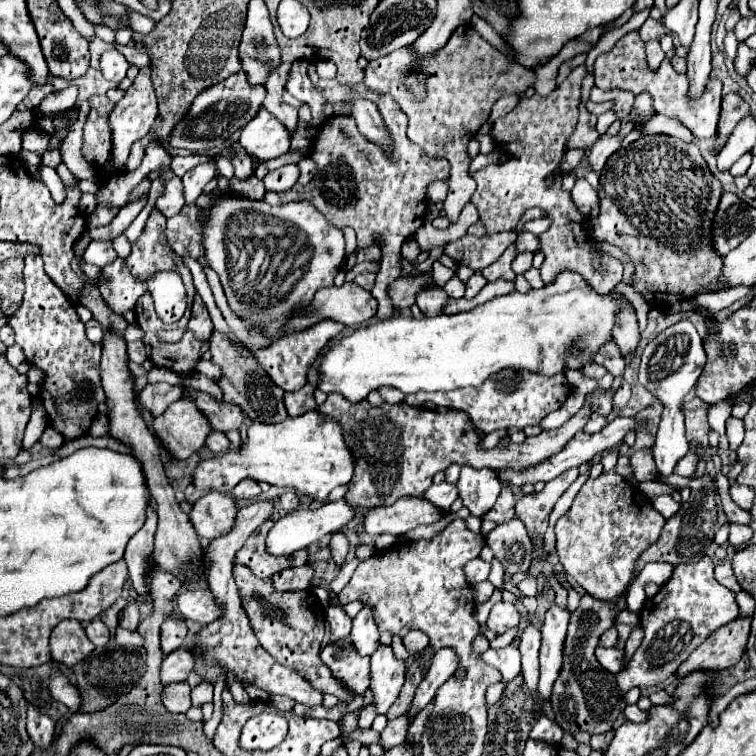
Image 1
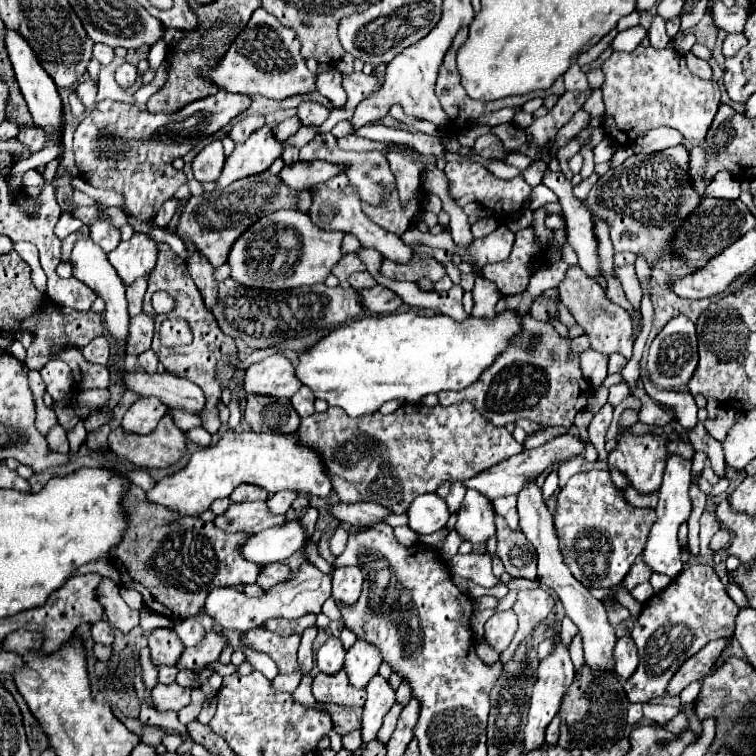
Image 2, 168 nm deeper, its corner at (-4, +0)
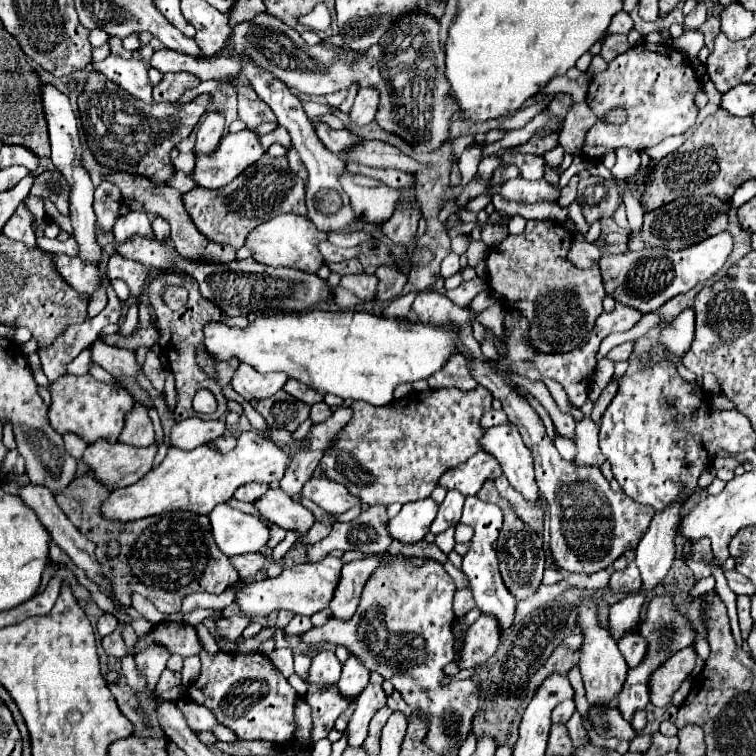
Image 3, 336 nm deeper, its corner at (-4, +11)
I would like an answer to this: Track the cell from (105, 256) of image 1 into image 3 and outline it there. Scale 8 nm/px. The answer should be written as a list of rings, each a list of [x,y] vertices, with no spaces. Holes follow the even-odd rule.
[[[101,182],[95,188],[95,214],[97,214],[97,228],[103,234],[109,234],[115,226],[115,220],[121,216],[121,192],[111,182]]]

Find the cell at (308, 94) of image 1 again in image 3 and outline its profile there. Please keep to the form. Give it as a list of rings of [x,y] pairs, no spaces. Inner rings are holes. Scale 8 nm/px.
[[[315,124],[315,132],[319,136],[319,140],[331,150],[331,152],[343,152],[347,150],[349,146],[355,146],[359,144],[361,140],[359,138],[353,138],[351,134],[339,134],[339,132],[333,132],[327,124]]]

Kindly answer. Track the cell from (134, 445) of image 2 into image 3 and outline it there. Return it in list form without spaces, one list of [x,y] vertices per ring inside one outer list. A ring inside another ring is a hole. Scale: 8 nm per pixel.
[[[97,440],[97,444],[89,444],[83,460],[95,472],[97,480],[101,480],[109,488],[125,488],[143,478],[157,454],[159,444],[153,442],[147,448],[135,448],[131,444],[107,444],[107,440]]]

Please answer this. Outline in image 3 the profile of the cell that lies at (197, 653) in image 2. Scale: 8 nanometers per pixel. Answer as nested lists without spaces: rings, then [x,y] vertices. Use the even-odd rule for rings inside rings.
[[[233,614],[229,618],[217,618],[215,620],[215,632],[221,640],[227,640],[227,642],[235,642],[241,632],[245,630],[245,626],[251,622],[249,616],[243,616],[243,614]]]

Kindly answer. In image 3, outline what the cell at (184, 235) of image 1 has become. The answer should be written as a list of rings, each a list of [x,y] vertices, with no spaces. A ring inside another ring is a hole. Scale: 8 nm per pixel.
[[[265,154],[257,164],[251,164],[243,176],[237,176],[231,184],[209,190],[209,188],[193,188],[185,194],[185,208],[199,228],[211,242],[231,244],[233,248],[241,248],[247,234],[259,226],[263,220],[269,220],[283,212],[305,214],[305,182],[289,168],[287,158],[271,158]]]

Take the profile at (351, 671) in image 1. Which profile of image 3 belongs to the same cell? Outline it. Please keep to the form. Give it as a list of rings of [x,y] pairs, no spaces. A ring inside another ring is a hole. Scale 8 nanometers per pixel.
[[[319,688],[309,690],[305,698],[313,706],[313,734],[311,742],[317,742],[327,736],[333,728],[337,716],[351,704],[347,696],[339,696],[339,688],[327,688],[327,692],[319,692]]]

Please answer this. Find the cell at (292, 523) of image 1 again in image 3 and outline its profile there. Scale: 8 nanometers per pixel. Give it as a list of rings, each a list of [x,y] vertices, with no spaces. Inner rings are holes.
[[[217,504],[209,514],[213,538],[225,556],[259,552],[271,538],[267,522],[253,514],[243,514],[227,504]]]

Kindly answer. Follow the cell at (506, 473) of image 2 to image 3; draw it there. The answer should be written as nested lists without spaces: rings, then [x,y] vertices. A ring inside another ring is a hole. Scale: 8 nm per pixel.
[[[479,450],[467,462],[445,472],[439,484],[447,490],[459,490],[463,492],[463,496],[471,496],[481,490],[485,480],[495,480],[499,476],[503,476],[503,470],[499,468],[497,460],[491,454]]]

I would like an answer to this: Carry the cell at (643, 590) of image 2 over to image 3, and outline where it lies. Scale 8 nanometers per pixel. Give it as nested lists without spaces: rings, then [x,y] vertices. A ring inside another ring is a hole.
[[[629,564],[625,570],[621,572],[613,572],[607,584],[609,590],[617,592],[617,594],[635,594],[641,590],[641,576],[635,564]]]

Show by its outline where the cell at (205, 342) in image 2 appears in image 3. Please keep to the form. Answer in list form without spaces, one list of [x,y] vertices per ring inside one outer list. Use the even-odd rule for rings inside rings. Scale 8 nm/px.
[[[161,272],[157,278],[153,278],[149,282],[149,288],[147,288],[147,294],[149,294],[149,302],[151,302],[151,308],[157,316],[157,330],[159,330],[159,348],[161,348],[161,354],[167,358],[169,362],[169,370],[173,372],[175,376],[175,388],[177,388],[177,406],[175,406],[175,418],[177,420],[185,420],[189,416],[201,416],[201,418],[207,418],[207,414],[197,414],[191,406],[191,400],[195,396],[195,392],[199,388],[209,388],[219,406],[211,416],[211,420],[217,420],[221,418],[225,412],[227,412],[227,402],[225,402],[225,396],[223,396],[223,386],[231,382],[231,372],[235,372],[235,368],[239,366],[239,360],[215,360],[215,356],[211,356],[207,352],[207,356],[213,360],[213,366],[215,366],[215,378],[207,376],[203,372],[203,368],[197,364],[197,346],[203,344],[203,324],[213,324],[213,322],[219,322],[219,324],[227,324],[227,326],[235,326],[235,328],[245,328],[249,324],[246,316],[227,318],[219,308],[215,308],[215,304],[211,304],[207,298],[203,298],[199,294],[199,284],[195,284],[195,280],[191,280],[191,276],[183,276],[181,272]],[[167,284],[175,284],[175,286],[185,286],[189,290],[189,300],[185,304],[185,308],[173,312],[171,308],[157,308],[157,296],[163,292],[163,286]]]

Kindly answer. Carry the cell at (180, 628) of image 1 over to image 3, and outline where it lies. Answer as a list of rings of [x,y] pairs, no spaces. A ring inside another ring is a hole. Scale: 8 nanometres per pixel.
[[[151,644],[151,648],[143,648],[143,652],[135,656],[137,668],[147,676],[149,688],[155,688],[161,672],[165,670],[165,662],[169,660],[169,656],[171,652],[167,652],[167,648],[159,648],[159,644]]]

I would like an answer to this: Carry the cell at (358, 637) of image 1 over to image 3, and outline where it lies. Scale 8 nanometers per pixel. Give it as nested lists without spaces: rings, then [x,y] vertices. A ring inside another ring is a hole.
[[[349,656],[343,664],[343,674],[341,674],[339,684],[337,684],[339,692],[349,696],[351,700],[355,700],[367,684],[369,684],[367,668],[363,668],[363,664],[359,664],[357,656]]]

